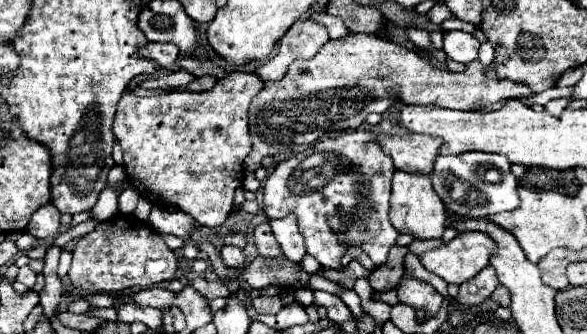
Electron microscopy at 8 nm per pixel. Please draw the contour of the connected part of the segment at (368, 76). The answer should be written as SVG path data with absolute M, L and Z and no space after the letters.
M350 33L350 35L342 37L342 39L330 39L330 41L326 43L326 47L322 47L314 59L308 59L308 61L298 59L296 63L290 63L286 75L284 75L280 81L264 81L264 87L262 87L260 93L252 99L252 103L250 103L250 135L252 135L252 151L250 151L250 155L246 157L246 169L254 171L254 169L260 165L262 157L266 157L266 155L286 153L286 151L292 149L294 145L310 145L310 143L314 143L316 139L320 139L320 137L322 137L324 133L328 133L328 131L358 129L358 127L364 123L364 119L366 119L366 117L358 117L358 113L386 113L386 111L388 111L392 105L396 105L396 103L404 103L404 105L430 105L430 103L434 103L436 107L450 107L450 109L464 109L464 111L466 111L466 109L470 109L470 107L490 107L490 105L494 105L494 103L498 103L498 101L502 101L502 99L512 99L512 97L532 95L530 87L522 87L522 85L512 83L512 81L508 81L508 79L506 79L506 81L500 81L492 69L490 69L490 73L486 73L486 75L484 75L482 69L484 69L484 67L482 67L482 63L480 63L478 59L472 61L470 65L466 65L466 71L464 71L464 73L450 73L450 71L446 71L446 69L438 69L438 65L432 63L432 61L430 61L428 57L424 57L422 53L408 51L408 49L404 49L402 45L396 45L396 43L392 43L392 41L382 39L380 35Z

